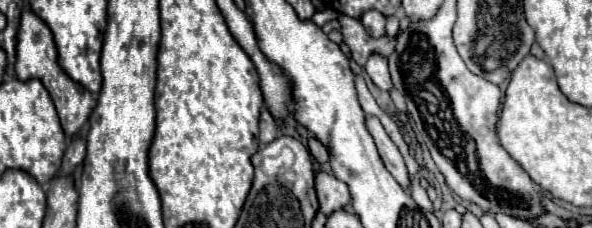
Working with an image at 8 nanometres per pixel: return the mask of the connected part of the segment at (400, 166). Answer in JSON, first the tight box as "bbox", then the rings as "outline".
{"bbox":[366,117,408,187],"outline":[[[366,117],[366,129],[368,133],[372,135],[374,143],[376,143],[376,149],[378,149],[378,155],[384,163],[384,167],[390,171],[390,175],[402,185],[406,187],[408,185],[408,173],[406,173],[406,165],[404,165],[404,157],[402,153],[398,151],[398,147],[390,141],[388,133],[384,131],[382,123],[378,117]]]}

